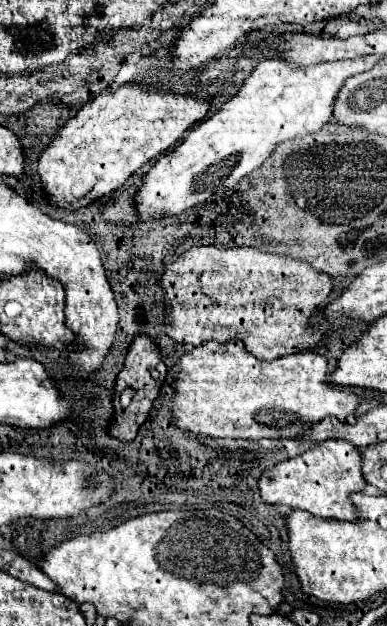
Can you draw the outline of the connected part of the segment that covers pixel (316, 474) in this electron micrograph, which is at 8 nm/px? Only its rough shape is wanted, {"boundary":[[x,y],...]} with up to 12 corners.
{"boundary":[[326,440],[260,476],[268,504],[358,520],[360,450]]}

